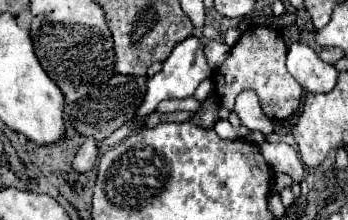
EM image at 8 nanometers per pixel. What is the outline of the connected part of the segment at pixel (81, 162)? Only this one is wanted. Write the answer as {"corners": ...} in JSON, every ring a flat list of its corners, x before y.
{"corners":[[87,138,85,144,79,148,77,156,73,158,73,170,83,174,89,172,97,162,97,142,93,138]]}

